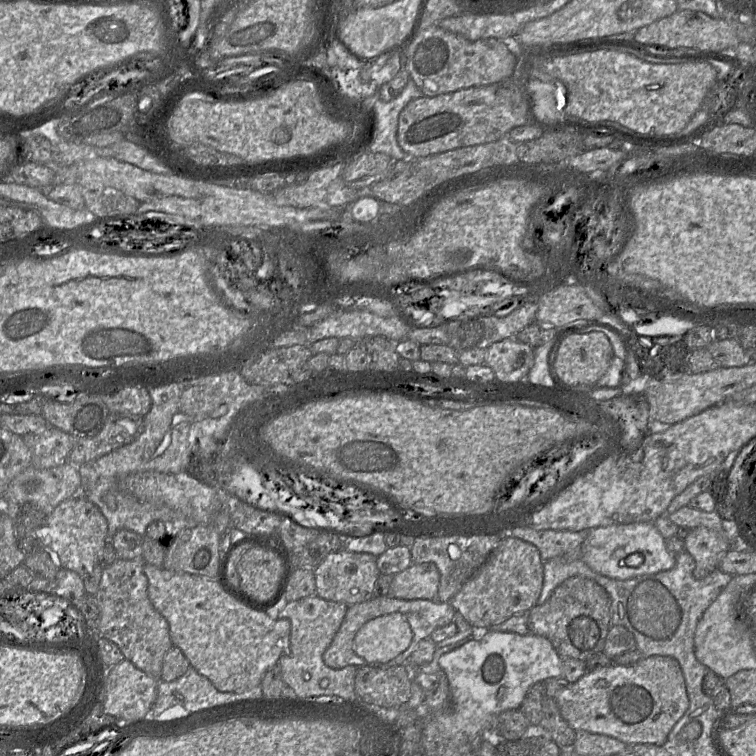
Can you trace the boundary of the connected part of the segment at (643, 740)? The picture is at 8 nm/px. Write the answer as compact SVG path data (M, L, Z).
M666 656L644 657L631 666L613 664L587 671L577 682L563 689L555 700L562 717L574 730L607 735L627 745L665 742L675 725L692 708L692 693L686 670L678 660Z

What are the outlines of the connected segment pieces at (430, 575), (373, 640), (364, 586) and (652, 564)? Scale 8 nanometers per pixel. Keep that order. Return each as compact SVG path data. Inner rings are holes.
M433 563L412 564L394 575L386 597L437 600L440 573Z
M394 612L364 624L354 638L353 651L369 663L387 663L404 652L411 641L408 621Z
M341 549L328 554L314 570L316 595L324 600L354 605L374 598L375 583L380 575L377 557Z
M654 522L613 524L590 529L581 545L581 559L593 571L614 580L628 580L672 569L676 555L667 548L667 540Z

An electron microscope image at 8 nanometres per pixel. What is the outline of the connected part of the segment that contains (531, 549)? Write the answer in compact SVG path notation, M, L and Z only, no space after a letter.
M507 537L492 551L485 563L463 585L449 603L475 630L490 630L489 628L493 625L502 623L513 615L529 613L537 605L543 587L543 579L544 561L539 550L528 542Z

